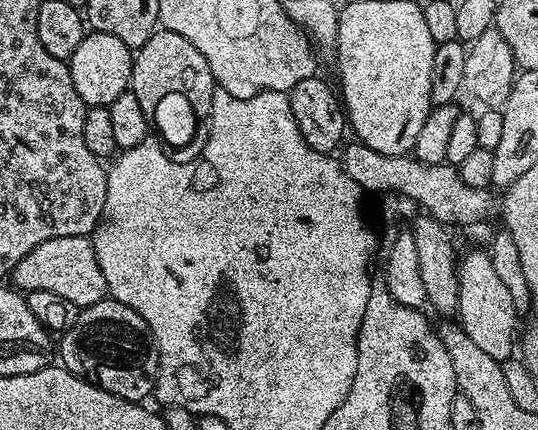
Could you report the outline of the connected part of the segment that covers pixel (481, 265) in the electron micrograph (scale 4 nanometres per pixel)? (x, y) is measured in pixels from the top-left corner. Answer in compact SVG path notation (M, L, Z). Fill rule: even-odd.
M484 249L473 250L466 258L462 257L458 269L459 298L456 317L462 330L471 336L471 341L482 352L487 352L496 362L502 364L514 357L513 345L517 342L517 318L519 312L511 300L511 292L499 280L495 268L491 268L491 260Z

